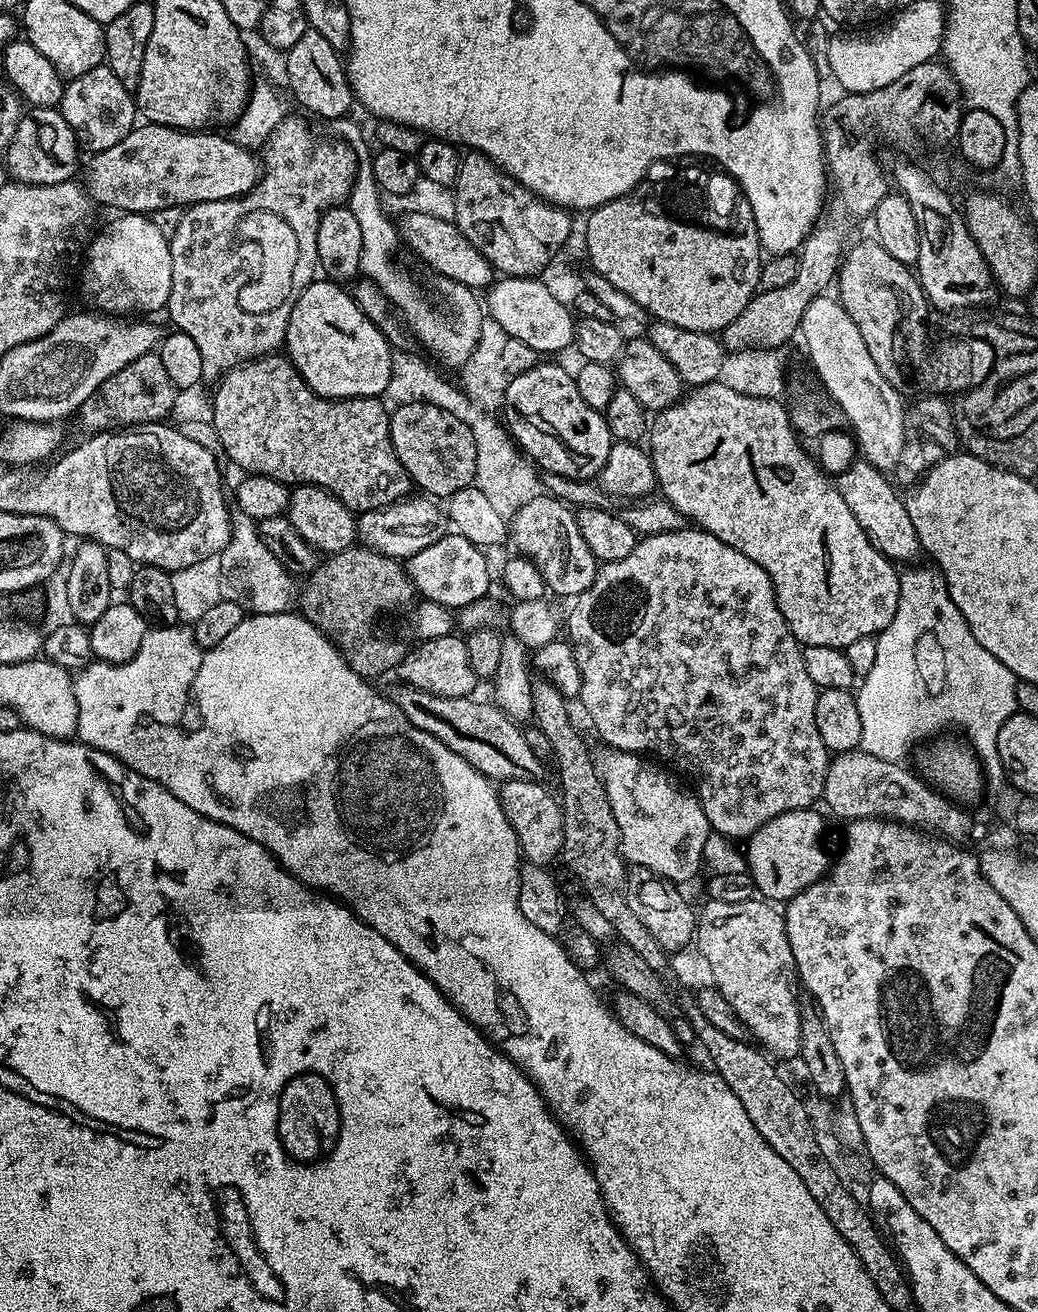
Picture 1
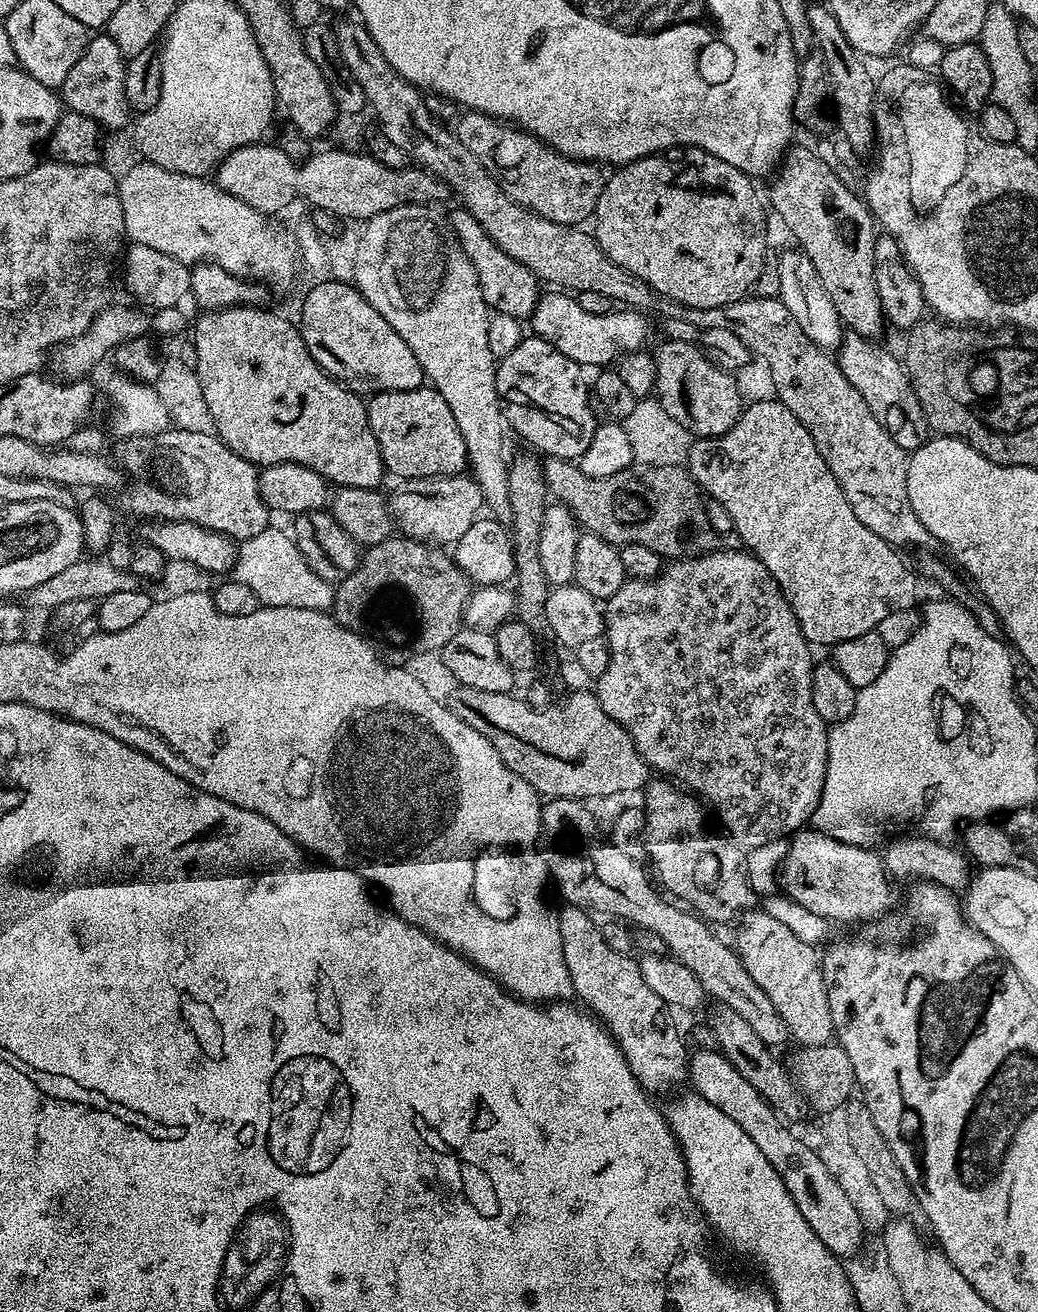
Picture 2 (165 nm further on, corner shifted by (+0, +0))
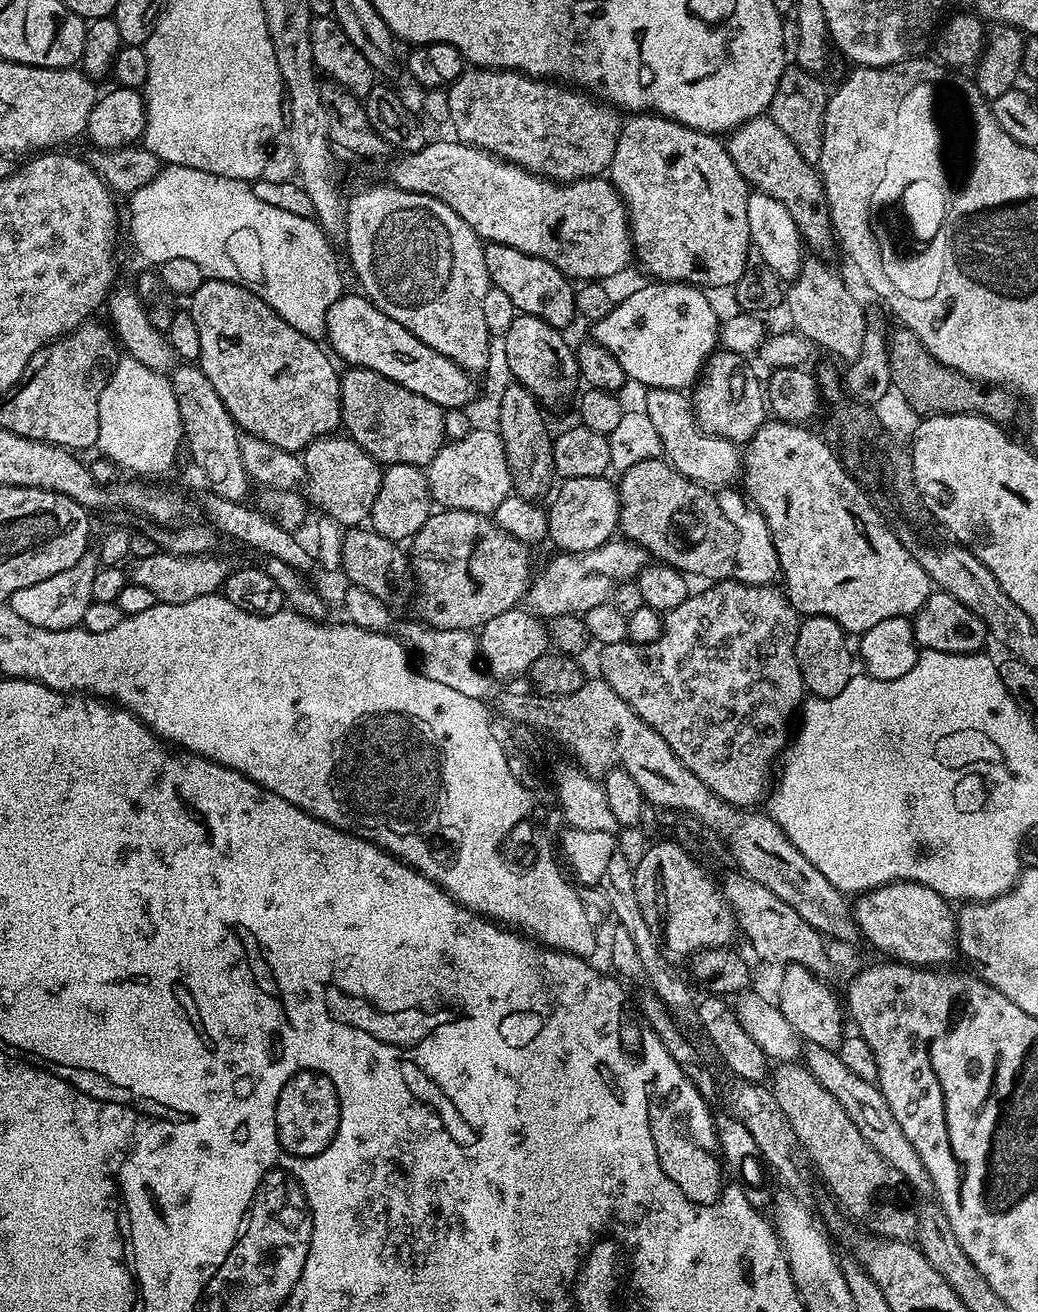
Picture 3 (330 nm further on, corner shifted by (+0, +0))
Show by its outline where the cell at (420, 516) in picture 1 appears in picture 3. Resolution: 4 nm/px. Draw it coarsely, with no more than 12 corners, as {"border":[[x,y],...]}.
{"border":[[499,431],[449,439],[426,465],[441,509],[492,514],[513,495]]}

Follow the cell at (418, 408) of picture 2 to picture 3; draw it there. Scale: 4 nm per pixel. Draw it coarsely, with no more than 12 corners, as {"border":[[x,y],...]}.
{"border":[[374,370],[340,372],[343,431],[381,466],[426,466],[445,409]]}

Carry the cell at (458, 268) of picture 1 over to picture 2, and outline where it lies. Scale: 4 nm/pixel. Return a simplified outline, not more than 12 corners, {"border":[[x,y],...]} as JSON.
{"border":[[460,206],[450,227],[493,313],[527,321],[540,280]]}

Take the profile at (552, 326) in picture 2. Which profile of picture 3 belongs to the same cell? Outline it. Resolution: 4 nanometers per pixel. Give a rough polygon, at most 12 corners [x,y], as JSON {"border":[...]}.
{"border":[[647,282],[591,325],[645,389],[688,390],[721,317],[694,284]]}

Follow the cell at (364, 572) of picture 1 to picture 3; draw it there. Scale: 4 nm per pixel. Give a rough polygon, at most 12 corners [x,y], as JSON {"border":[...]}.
{"border":[[446,508],[411,541],[430,627],[479,629],[517,607],[529,545]]}

